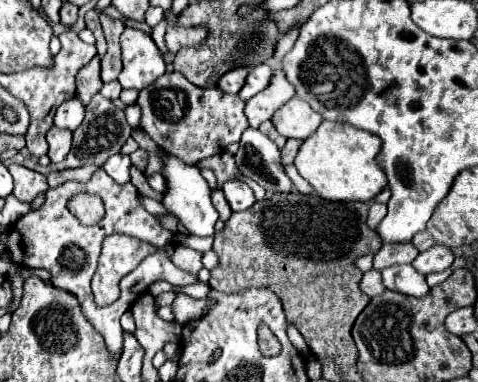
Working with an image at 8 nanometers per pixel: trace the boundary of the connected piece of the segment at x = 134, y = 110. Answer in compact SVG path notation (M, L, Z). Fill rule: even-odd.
M138 104L128 106L124 112L126 112L128 124L130 124L132 128L136 128L136 130L142 130L142 126L140 126L140 108L138 108Z

